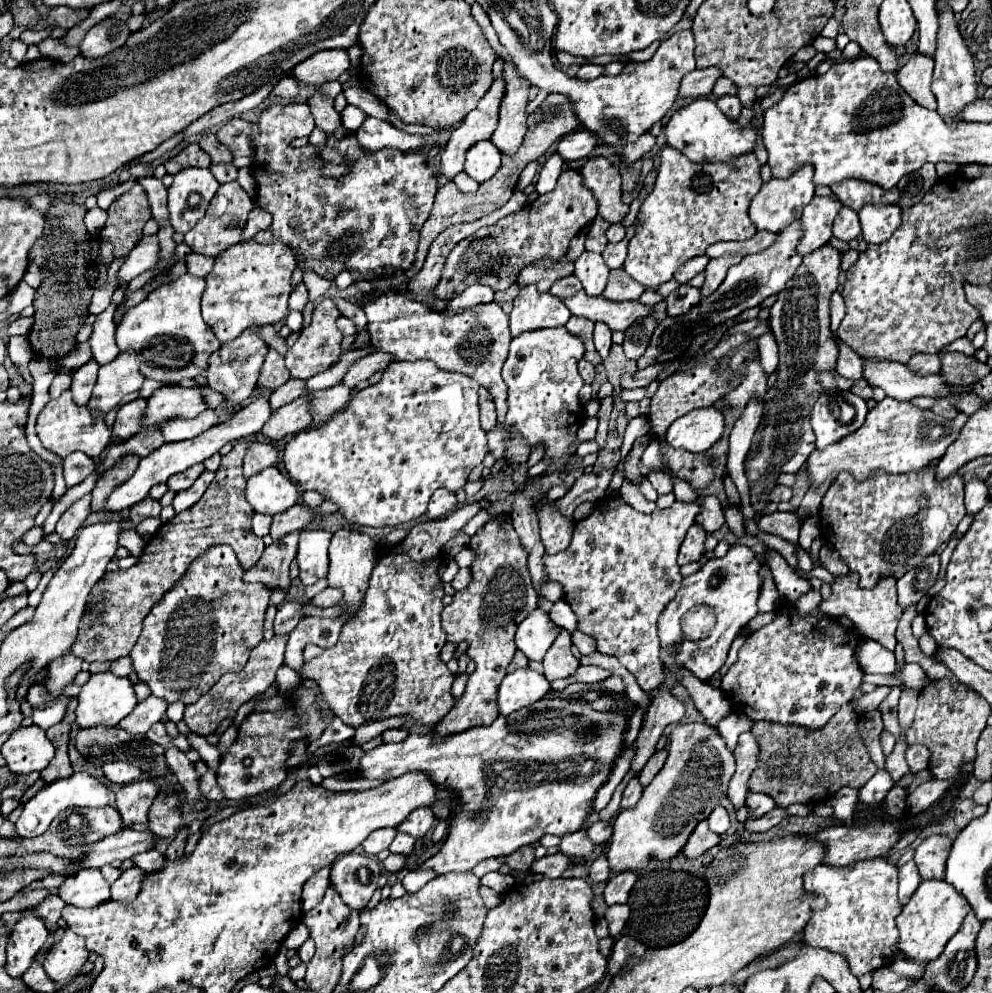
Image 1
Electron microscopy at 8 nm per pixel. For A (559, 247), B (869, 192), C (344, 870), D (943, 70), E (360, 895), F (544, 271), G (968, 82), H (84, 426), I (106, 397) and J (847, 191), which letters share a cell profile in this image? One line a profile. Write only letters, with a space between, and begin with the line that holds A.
A
B J
C E
D G
F
H
I

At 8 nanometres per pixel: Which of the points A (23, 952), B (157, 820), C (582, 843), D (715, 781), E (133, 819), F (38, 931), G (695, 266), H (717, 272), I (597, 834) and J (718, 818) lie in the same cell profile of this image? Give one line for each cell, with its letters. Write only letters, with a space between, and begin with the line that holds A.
A F
B
C
D
E
G
H
I
J

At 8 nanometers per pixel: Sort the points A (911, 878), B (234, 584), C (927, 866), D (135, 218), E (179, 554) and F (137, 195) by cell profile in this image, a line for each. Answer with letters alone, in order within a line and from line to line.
A
B
C
D F
E

